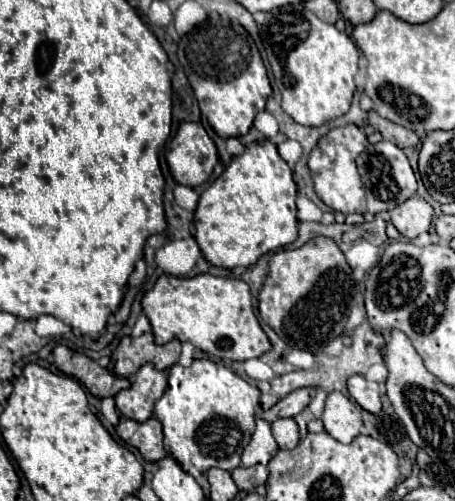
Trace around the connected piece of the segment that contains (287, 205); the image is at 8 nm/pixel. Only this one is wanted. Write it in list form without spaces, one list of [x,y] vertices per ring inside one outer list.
[[[264,139],[246,147],[242,155],[236,155],[224,173],[214,179],[200,195],[198,207],[194,211],[196,243],[208,263],[216,267],[252,267],[262,255],[276,251],[284,245],[290,245],[298,237],[298,219],[296,219],[296,183],[288,163],[278,155],[278,149],[272,141]]]

